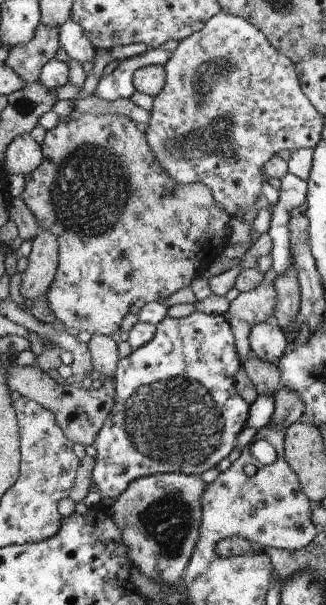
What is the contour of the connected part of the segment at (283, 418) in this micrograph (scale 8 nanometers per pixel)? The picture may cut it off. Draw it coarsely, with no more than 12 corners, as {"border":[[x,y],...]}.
{"border":[[287,386],[274,393],[271,424],[287,429],[303,419],[301,396]]}

